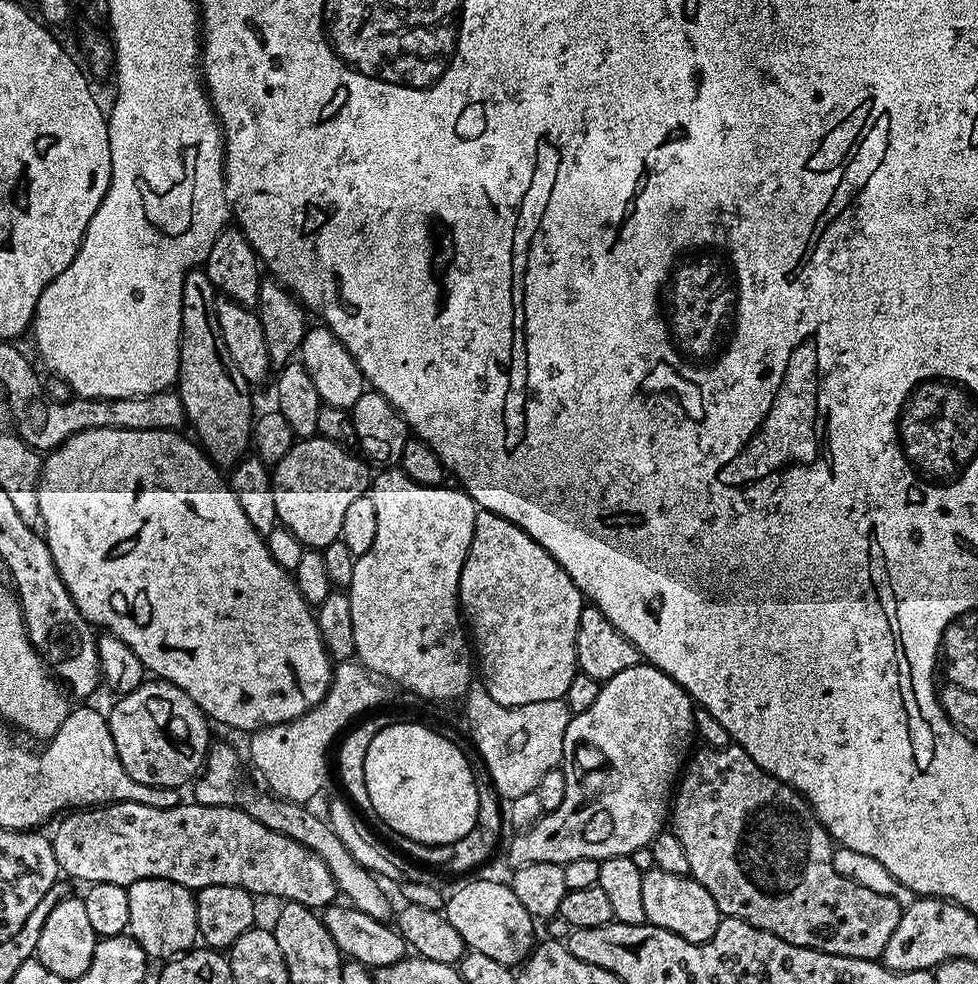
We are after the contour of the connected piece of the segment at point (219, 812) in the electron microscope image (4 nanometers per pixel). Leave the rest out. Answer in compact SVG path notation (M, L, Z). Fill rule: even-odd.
M119 800L116 804L72 810L64 818L50 832L54 858L65 877L85 880L88 886L110 882L128 888L146 878L162 878L193 890L206 886L238 886L257 897L281 896L281 901L304 904L313 910L329 907L338 896L334 874L330 874L330 866L322 862L319 854L262 826L262 822L238 806L181 802L178 806L159 808L133 800Z

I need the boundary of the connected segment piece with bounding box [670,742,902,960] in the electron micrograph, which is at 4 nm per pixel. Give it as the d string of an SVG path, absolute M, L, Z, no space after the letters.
M729 742L725 748L704 746L701 749L691 753L682 769L670 804L670 828L678 842L682 842L682 850L686 850L692 879L710 890L710 898L714 898L721 917L745 920L750 926L766 930L794 946L880 960L886 942L898 930L900 904L894 898L886 898L886 894L874 894L874 890L842 878L834 870L832 835L809 808L807 800L786 782L762 770L744 748Z

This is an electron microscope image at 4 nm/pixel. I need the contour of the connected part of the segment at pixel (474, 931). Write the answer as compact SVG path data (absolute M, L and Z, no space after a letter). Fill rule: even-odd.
M472 880L462 885L447 897L444 913L471 951L489 955L508 967L522 964L535 948L535 919L505 881Z

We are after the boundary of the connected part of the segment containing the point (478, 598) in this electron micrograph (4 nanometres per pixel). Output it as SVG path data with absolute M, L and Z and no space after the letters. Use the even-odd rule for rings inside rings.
M477 511L474 538L460 575L460 607L466 617L471 639L474 641L474 656L478 661L479 679L482 681L484 689L490 694L490 698L494 698L494 702L507 708L513 708L514 706L526 706L530 702L559 700L566 694L566 690L570 686L570 678L574 678L578 671L576 667L576 631L578 630L578 618L585 606L584 596L578 590L578 586L574 586L570 574L566 574L566 570L562 570L562 566L558 566L555 558L542 545L534 542L534 538L526 535L514 522L493 512Z

